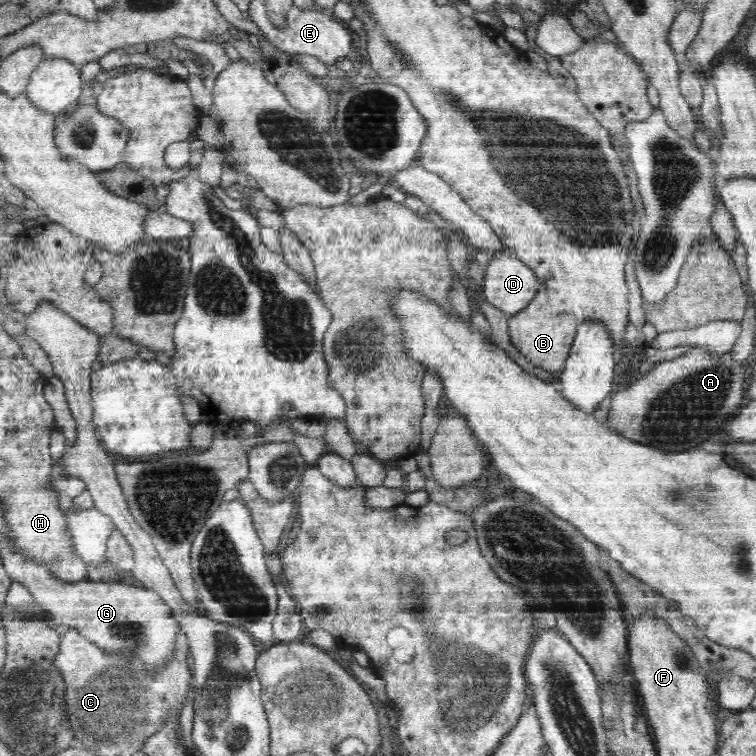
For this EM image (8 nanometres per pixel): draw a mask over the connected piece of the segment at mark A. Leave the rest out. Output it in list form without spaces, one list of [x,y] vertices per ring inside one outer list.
[[[692,346],[686,354],[672,361],[658,362],[649,374],[639,375],[630,383],[628,389],[621,389],[612,395],[608,426],[612,430],[620,430],[618,435],[624,439],[640,442],[648,448],[658,448],[660,452],[688,452],[688,448],[696,448],[702,442],[717,443],[720,428],[724,428],[724,424],[728,423],[748,400],[744,363],[734,360],[731,350],[722,356],[712,356],[703,348]]]

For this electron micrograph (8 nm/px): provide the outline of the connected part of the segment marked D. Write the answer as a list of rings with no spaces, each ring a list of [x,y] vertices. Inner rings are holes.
[[[510,250],[496,255],[485,267],[485,300],[506,315],[518,315],[531,303],[541,283]]]

